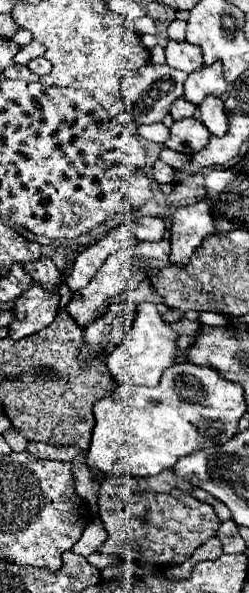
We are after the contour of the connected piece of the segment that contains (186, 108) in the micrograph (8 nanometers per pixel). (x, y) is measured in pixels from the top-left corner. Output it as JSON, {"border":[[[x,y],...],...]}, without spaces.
{"border":[[[176,99],[172,103],[172,109],[170,109],[170,115],[172,115],[174,121],[186,119],[186,117],[194,117],[194,113],[196,113],[196,105],[188,103],[186,99]]]}

